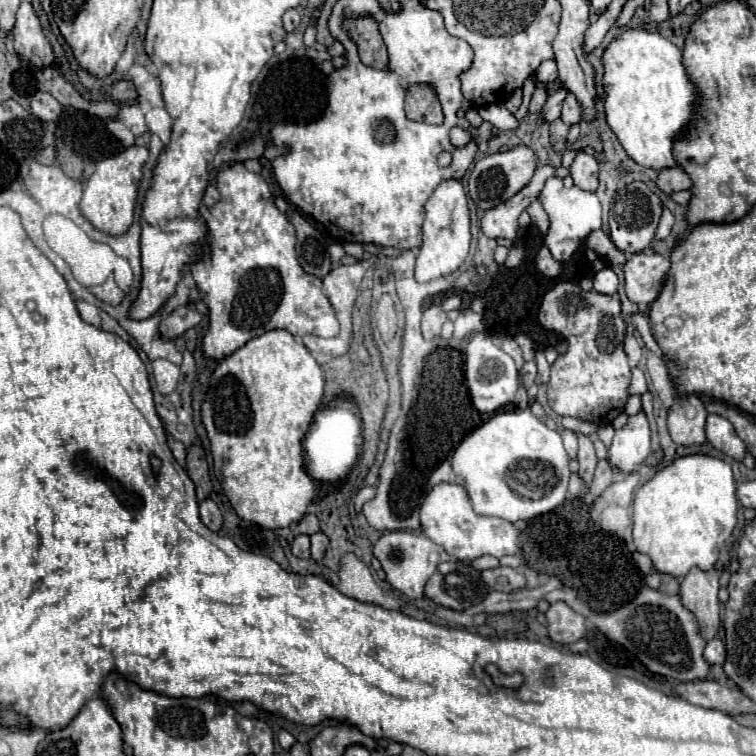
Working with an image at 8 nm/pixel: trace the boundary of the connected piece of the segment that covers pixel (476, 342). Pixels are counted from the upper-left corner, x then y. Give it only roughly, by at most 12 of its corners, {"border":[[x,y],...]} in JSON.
{"border":[[475,334],[465,348],[473,406],[487,414],[519,390],[513,358]]}

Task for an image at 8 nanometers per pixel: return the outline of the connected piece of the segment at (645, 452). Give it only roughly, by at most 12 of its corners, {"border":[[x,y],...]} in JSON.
{"border":[[645,412],[615,430],[609,462],[633,472],[651,452]]}

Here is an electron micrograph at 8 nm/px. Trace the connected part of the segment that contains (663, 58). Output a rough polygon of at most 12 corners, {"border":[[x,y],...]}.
{"border":[[625,28],[603,50],[605,118],[645,168],[671,142],[697,90],[681,50]]}

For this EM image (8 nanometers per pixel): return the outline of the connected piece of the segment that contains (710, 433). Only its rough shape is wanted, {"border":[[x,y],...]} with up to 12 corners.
{"border":[[709,414],[705,424],[711,446],[743,460],[743,440],[727,418]]}

